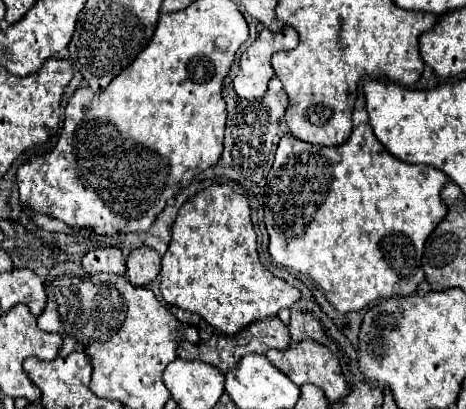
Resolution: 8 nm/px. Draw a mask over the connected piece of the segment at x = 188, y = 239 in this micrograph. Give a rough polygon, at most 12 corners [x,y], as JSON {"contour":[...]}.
{"contour":[[226,184],[180,208],[168,304],[224,334],[298,288],[260,264],[248,198]]}

